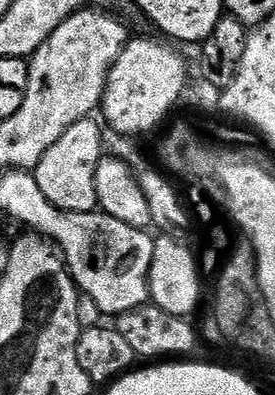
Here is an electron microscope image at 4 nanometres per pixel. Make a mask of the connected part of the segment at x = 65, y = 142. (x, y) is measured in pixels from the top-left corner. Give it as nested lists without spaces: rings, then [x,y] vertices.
[[[89,117],[74,121],[74,125],[70,125],[70,129],[66,129],[66,133],[62,133],[62,137],[58,137],[58,141],[50,145],[50,149],[46,149],[42,161],[38,161],[36,166],[34,174],[38,189],[46,197],[46,201],[63,211],[86,213],[97,210],[95,171],[104,151],[104,135],[100,132],[101,124],[96,124],[94,120],[95,118]]]

